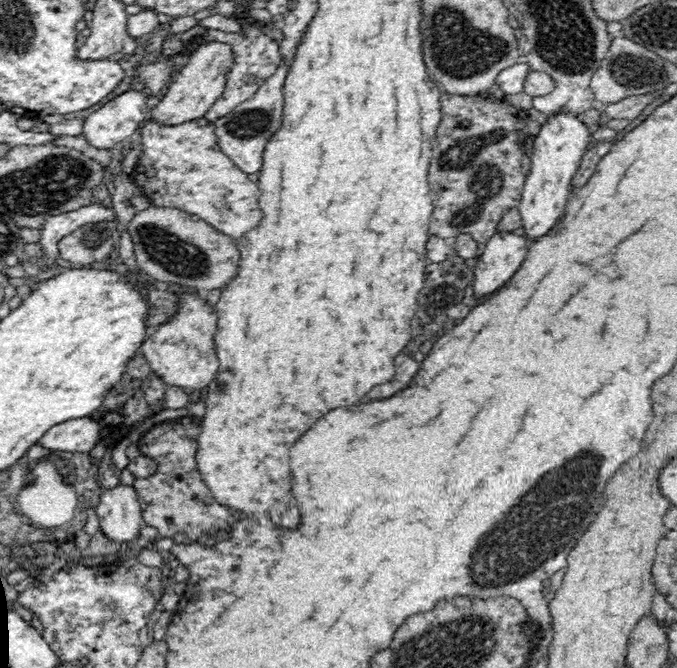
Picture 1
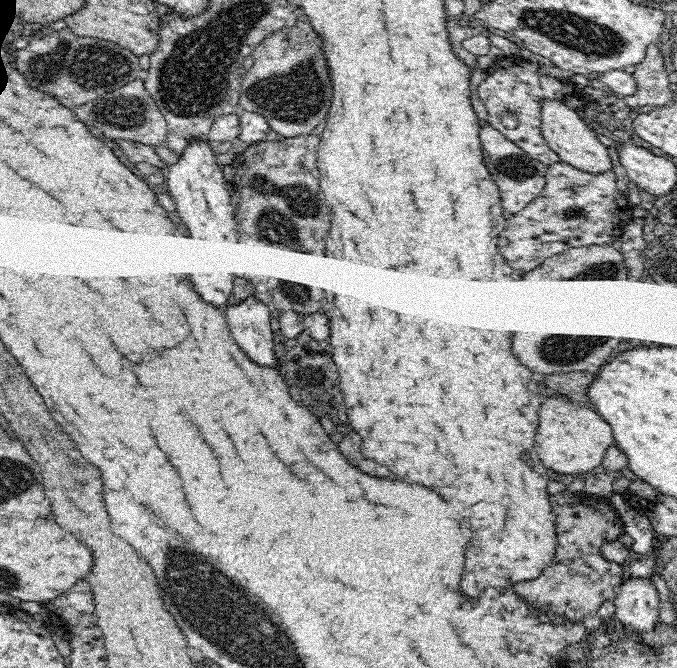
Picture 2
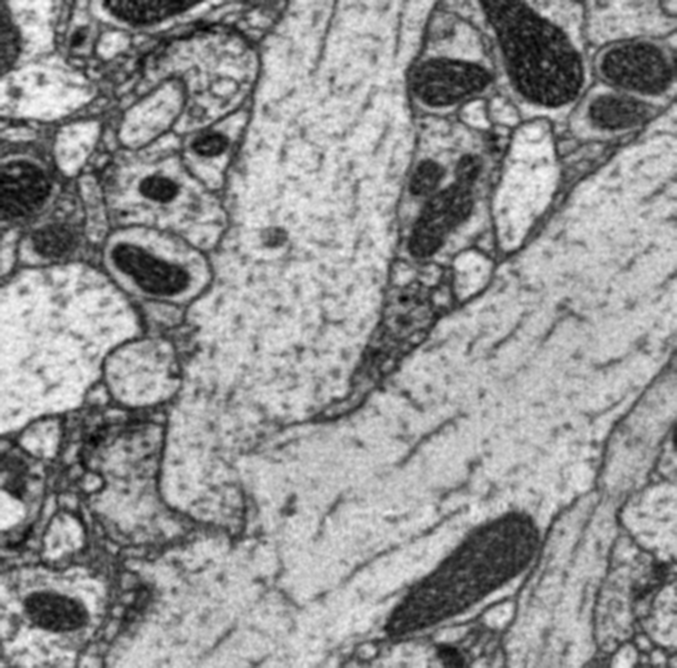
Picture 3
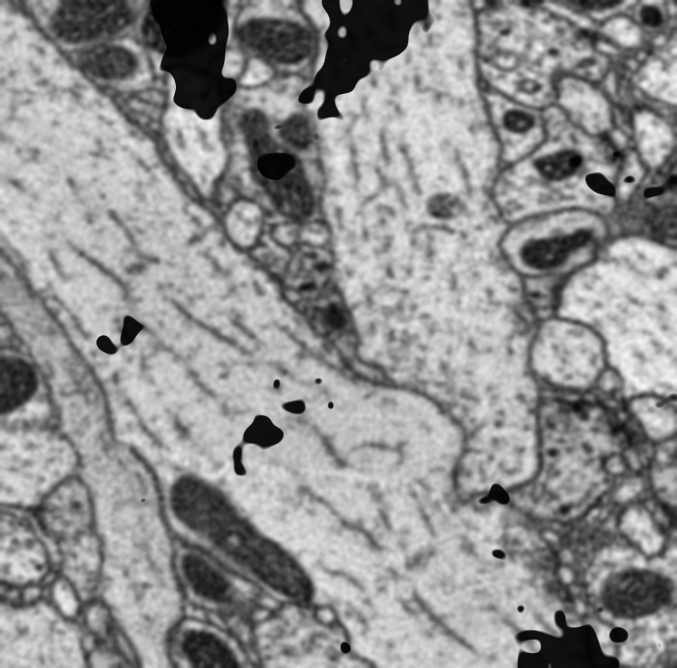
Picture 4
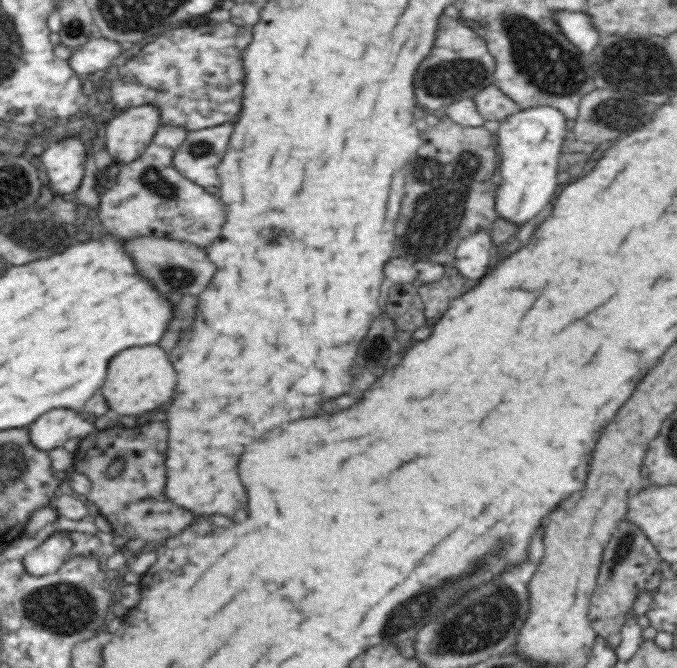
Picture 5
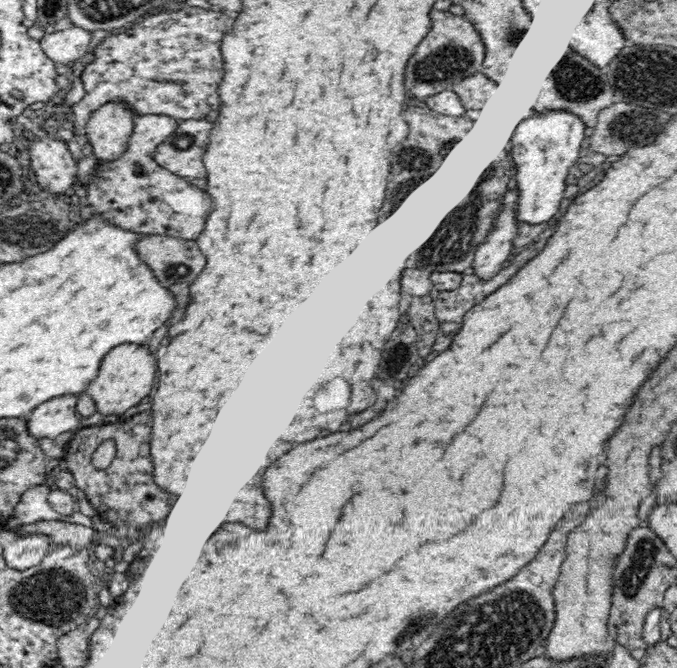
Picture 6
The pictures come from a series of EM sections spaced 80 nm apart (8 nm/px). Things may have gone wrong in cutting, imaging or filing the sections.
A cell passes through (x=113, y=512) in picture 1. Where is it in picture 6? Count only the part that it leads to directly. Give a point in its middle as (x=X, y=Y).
(x=28, y=553)

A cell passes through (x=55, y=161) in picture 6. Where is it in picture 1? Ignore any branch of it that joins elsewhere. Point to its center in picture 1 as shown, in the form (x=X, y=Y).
(x=113, y=124)

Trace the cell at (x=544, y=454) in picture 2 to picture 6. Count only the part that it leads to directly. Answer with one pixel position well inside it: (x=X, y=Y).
(x=127, y=375)

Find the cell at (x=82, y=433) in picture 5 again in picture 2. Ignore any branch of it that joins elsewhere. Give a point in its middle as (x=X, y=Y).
(x=668, y=517)

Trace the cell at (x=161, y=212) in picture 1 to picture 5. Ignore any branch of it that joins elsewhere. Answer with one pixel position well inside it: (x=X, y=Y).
(x=177, y=267)

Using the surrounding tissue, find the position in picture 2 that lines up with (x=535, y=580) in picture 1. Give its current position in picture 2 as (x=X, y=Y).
(x=220, y=661)

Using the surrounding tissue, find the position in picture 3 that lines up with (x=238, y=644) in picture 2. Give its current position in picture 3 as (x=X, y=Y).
(x=465, y=595)

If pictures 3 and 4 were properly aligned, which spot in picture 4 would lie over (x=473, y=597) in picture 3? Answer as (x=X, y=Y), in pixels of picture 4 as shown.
(x=222, y=554)

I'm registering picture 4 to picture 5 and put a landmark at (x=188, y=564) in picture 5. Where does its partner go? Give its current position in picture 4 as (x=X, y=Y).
(x=508, y=539)

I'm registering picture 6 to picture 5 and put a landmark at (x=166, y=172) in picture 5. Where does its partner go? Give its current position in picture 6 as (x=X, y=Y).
(x=155, y=164)

